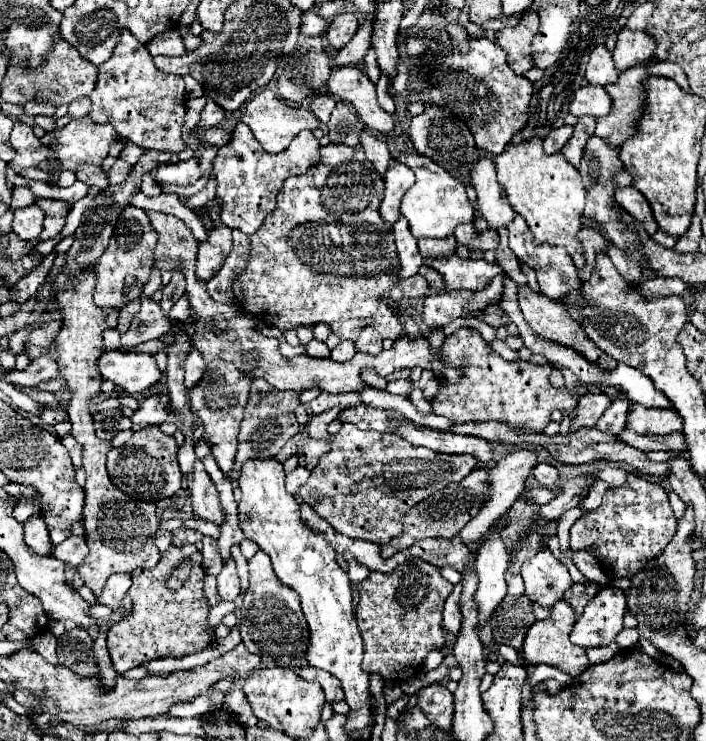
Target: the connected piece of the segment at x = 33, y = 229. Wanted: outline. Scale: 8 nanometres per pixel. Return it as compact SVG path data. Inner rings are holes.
M27 206L27 208L19 208L15 210L15 218L13 218L13 232L21 238L21 240L37 240L41 234L41 226L43 226L43 210L39 206Z

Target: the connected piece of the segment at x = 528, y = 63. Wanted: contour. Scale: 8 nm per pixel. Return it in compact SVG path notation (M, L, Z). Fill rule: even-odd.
M533 10L523 12L521 22L515 28L503 28L495 34L495 44L505 50L507 64L517 74L533 68L531 58L531 38L539 28L539 16Z

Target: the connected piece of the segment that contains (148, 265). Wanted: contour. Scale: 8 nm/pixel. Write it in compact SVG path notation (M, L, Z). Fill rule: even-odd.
M127 206L117 224L115 232L109 240L107 250L99 258L99 264L95 264L97 270L97 288L95 288L95 304L99 308L123 308L125 304L133 300L139 300L145 282L149 280L149 272L153 268L153 248L157 244L155 228L151 228L151 220L147 220L147 212L141 208ZM133 276L137 283L130 288L125 288L125 278Z

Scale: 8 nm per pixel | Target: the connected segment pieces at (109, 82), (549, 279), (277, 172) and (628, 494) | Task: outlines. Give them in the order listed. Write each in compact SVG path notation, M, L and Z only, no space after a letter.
M129 32L119 36L113 56L99 66L95 90L91 92L89 118L99 124L111 124L119 136L139 148L179 154L185 148L181 126L185 116L185 84L177 74L165 74L155 68L147 48Z
M515 216L515 220L507 226L509 230L509 248L517 254L517 258L527 264L529 268L535 270L537 274L537 282L539 282L539 288L541 292L547 296L547 298L563 298L569 290L577 290L581 286L581 280L577 276L577 268L571 260L571 256L567 254L565 248L557 248L557 246L551 246L551 244L533 244L533 236L531 236L531 230L527 228L527 222L523 220L523 216Z
M237 124L233 130L233 140L219 148L213 160L213 170L217 176L217 198L221 198L221 220L229 228L239 228L243 234L251 236L259 230L265 216L275 210L275 198L283 182L291 176L301 176L307 168L319 164L319 140L311 130L303 130L285 152L269 154L255 140L253 132L245 124Z
M629 474L627 482L619 488L609 488L597 510L583 514L571 526L571 550L597 548L601 566L611 580L631 578L639 572L647 558L657 556L673 538L677 528L667 492L637 474Z

